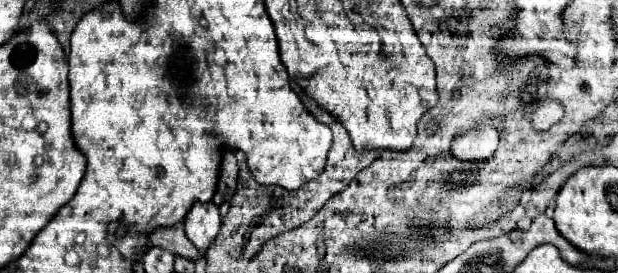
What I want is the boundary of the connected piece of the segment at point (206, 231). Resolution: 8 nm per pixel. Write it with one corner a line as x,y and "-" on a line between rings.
195,202
185,216
185,234
195,244
195,248
205,254
213,238
217,236
221,226
221,212
219,206
209,202

